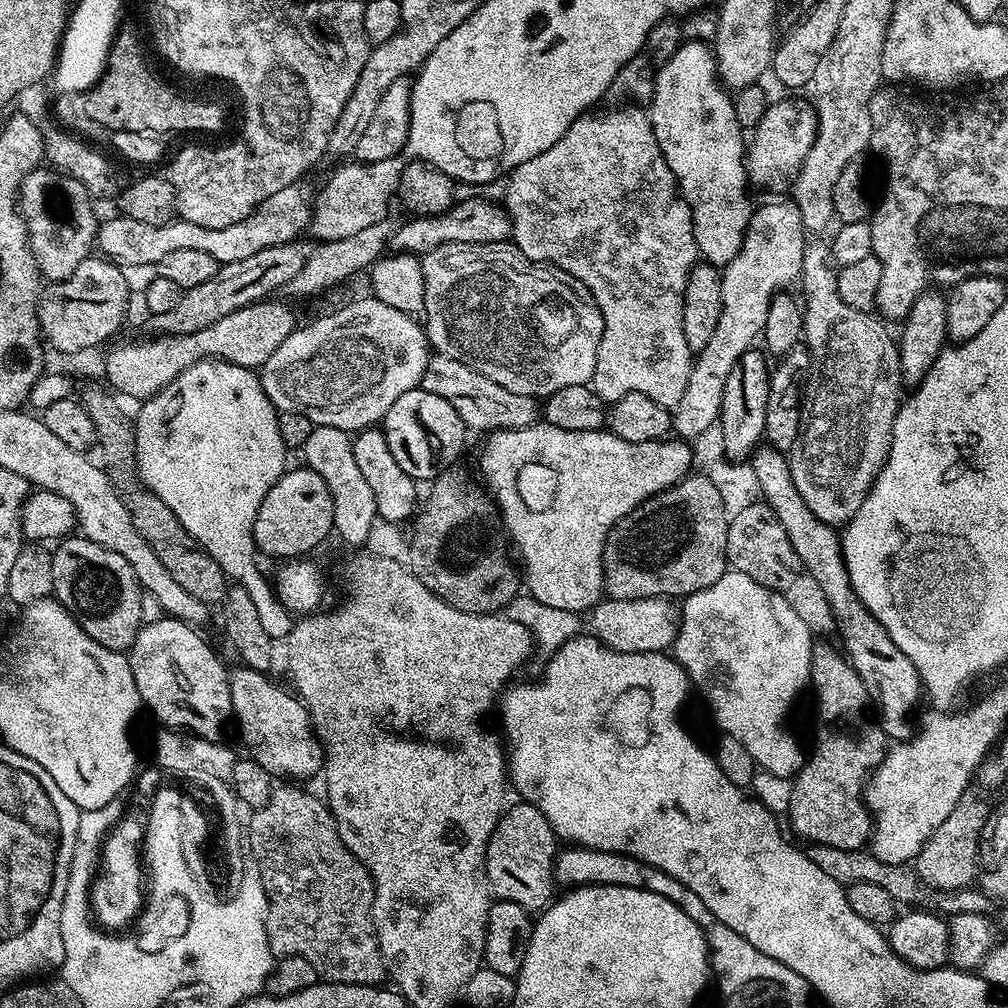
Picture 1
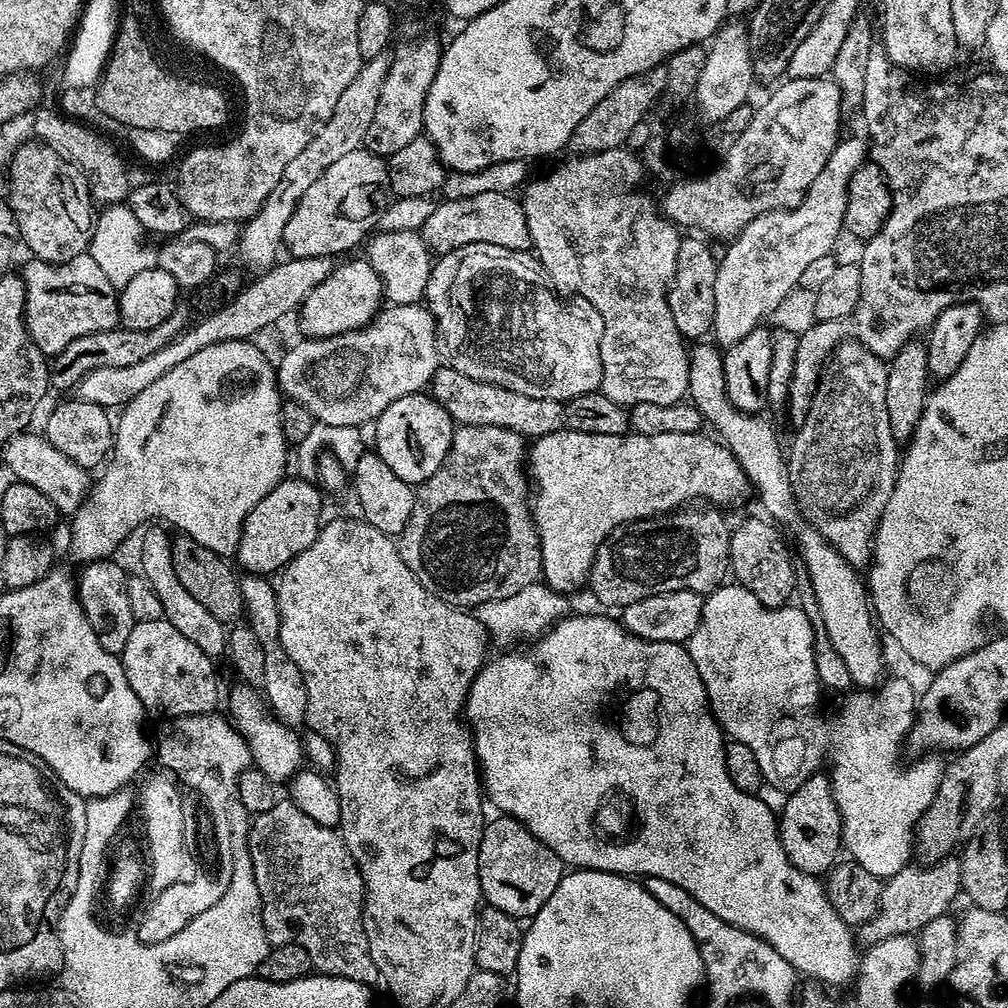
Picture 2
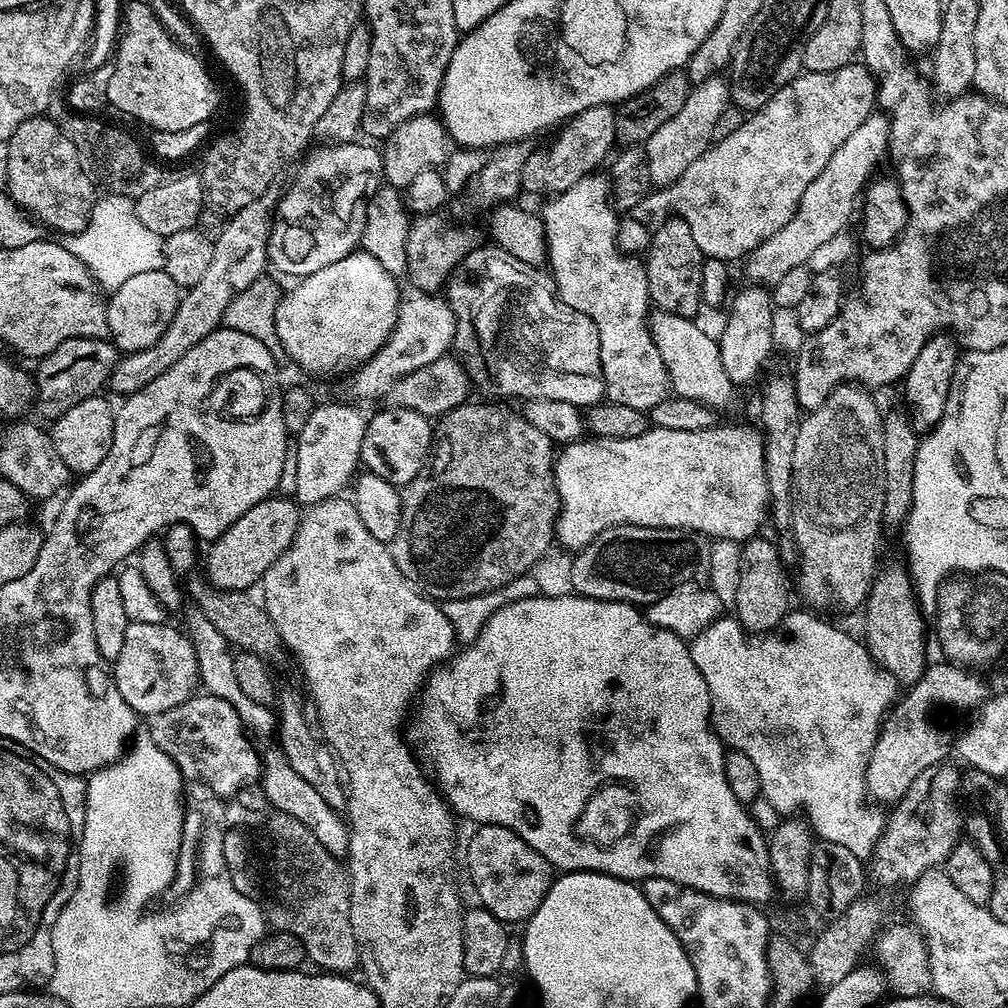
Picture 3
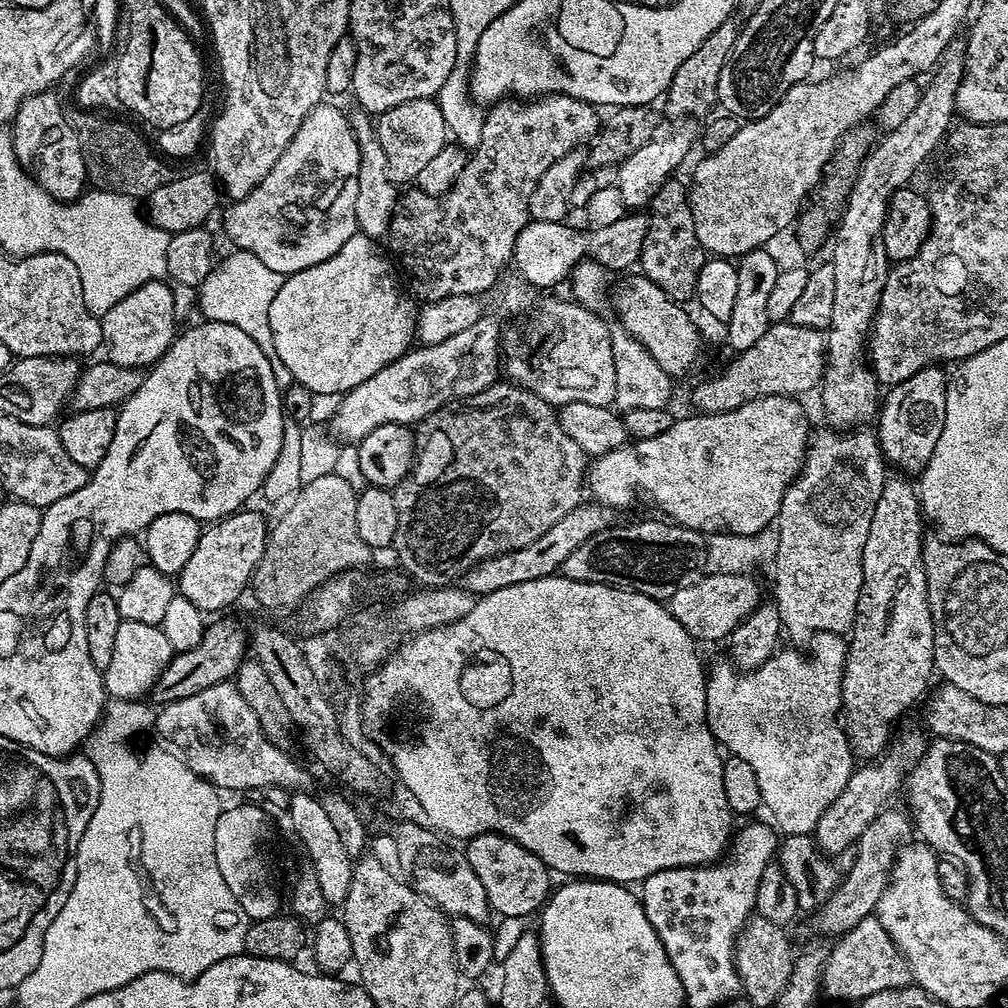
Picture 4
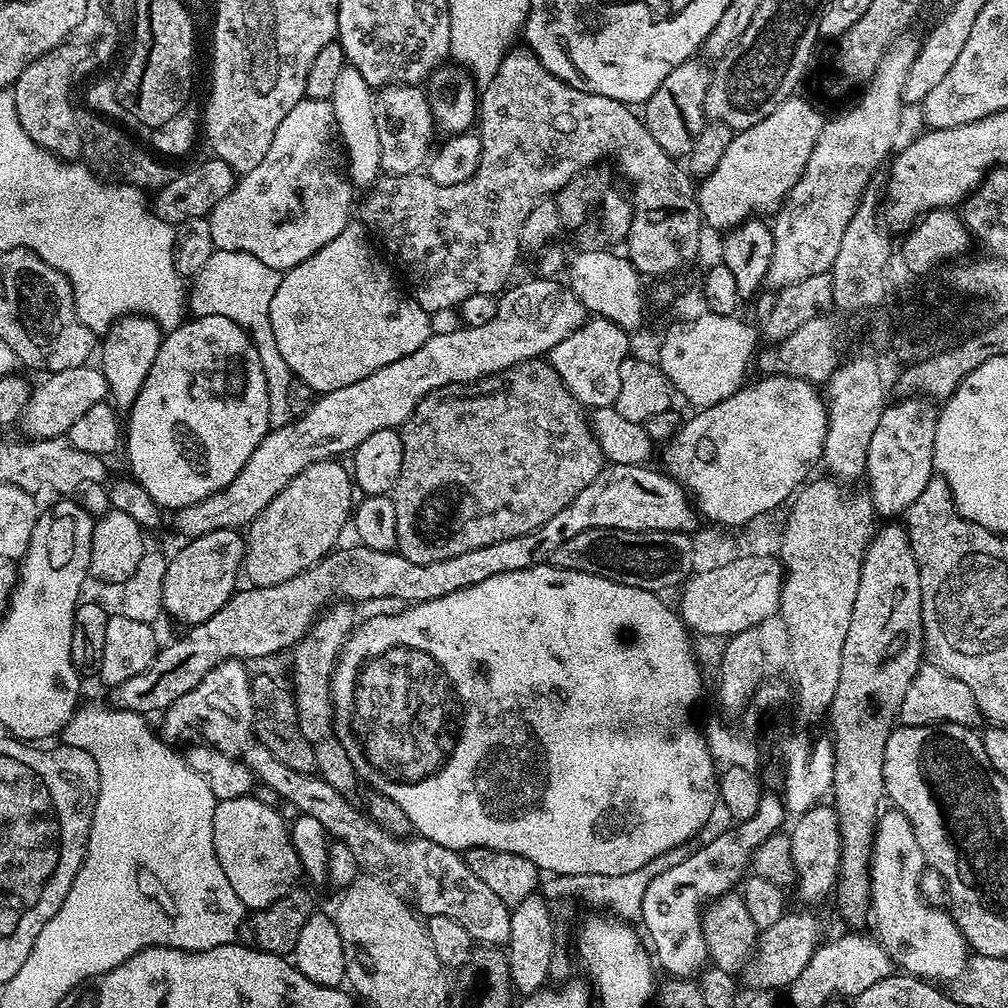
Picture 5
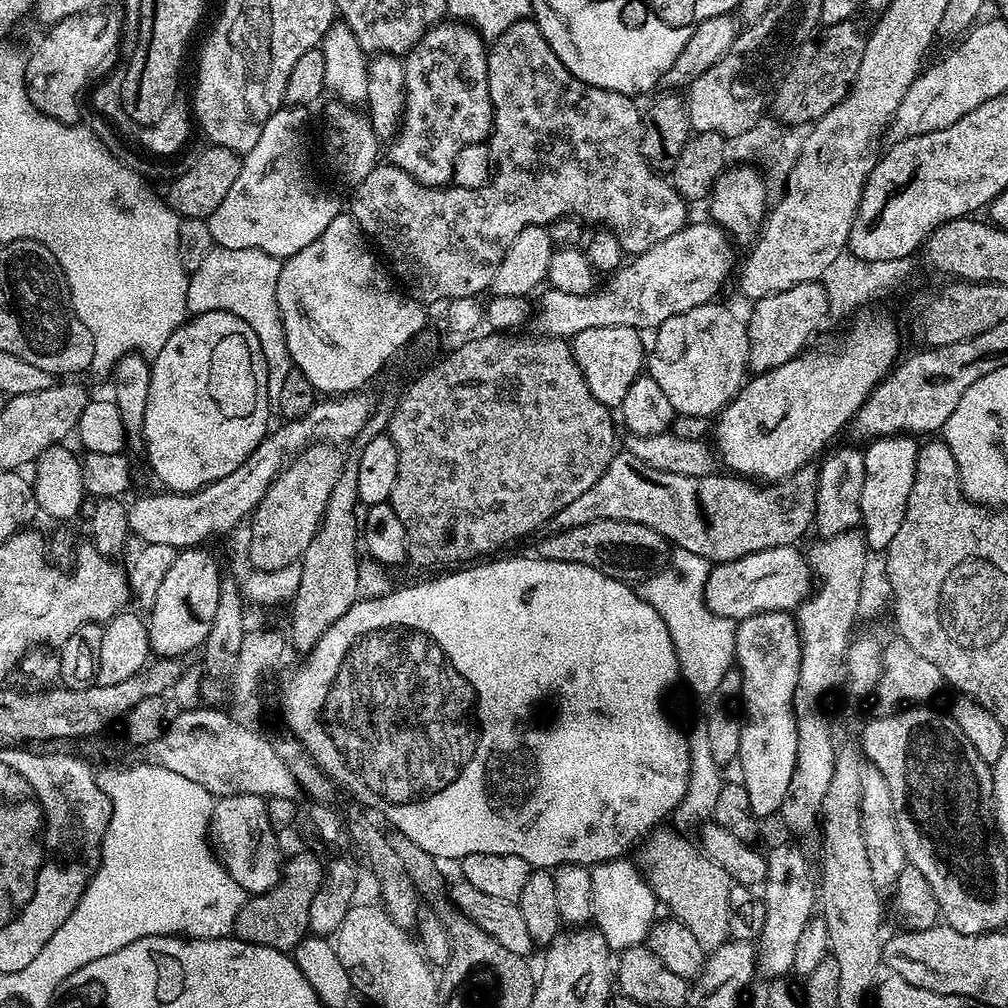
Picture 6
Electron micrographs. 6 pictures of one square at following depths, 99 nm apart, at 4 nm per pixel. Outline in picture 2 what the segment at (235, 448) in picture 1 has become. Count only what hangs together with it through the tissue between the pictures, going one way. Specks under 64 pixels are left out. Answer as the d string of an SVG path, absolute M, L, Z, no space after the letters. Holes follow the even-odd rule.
M251 339L247 340L227 340L218 342L214 346L206 346L206 350L198 350L198 354L186 358L186 362L181 362L174 366L174 370L166 370L162 378L157 378L138 398L134 398L129 404L124 405L118 416L118 423L114 428L114 447L110 453L110 459L106 467L99 473L100 481L93 483L90 488L90 495L80 509L70 517L72 524L72 552L80 559L80 562L90 560L103 560L113 555L112 551L135 530L149 522L163 522L165 525L180 528L183 535L194 538L202 546L214 550L214 554L225 558L232 558L236 555L236 547L242 534L242 526L246 522L246 514L274 490L281 480L285 479L284 463L289 463L290 448L282 434L282 422L280 421L280 406L282 403L282 393L279 384L276 383L276 370L273 361L268 361L264 357L264 352L258 345L252 344Z

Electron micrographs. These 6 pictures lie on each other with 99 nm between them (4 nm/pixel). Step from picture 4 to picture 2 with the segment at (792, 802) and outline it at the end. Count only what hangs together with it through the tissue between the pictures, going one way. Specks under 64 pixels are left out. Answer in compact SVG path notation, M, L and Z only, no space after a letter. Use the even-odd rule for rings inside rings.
M721 583L704 596L702 618L686 642L690 658L694 658L694 666L698 666L704 683L711 715L725 737L750 746L754 758L758 758L758 770L762 770L764 780L784 792L791 792L817 775L823 769L820 767L824 759L832 756L830 783L832 797L840 811L843 849L870 874L882 880L892 877L913 859L916 824L932 801L944 772L944 764L936 754L921 755L913 764L900 768L900 744L902 748L912 729L918 707L917 689L912 689L911 682L900 676L885 679L875 691L849 691L845 695L849 696L840 704L840 716L823 716L820 713L822 685L814 666L816 635L808 615L799 606L767 608L740 583L728 583Z

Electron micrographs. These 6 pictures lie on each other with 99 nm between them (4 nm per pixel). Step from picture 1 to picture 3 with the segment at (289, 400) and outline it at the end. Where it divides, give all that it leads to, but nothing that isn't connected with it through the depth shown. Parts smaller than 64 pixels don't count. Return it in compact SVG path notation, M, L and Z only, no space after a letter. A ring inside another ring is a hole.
M412 294L400 305L390 338L365 364L351 373L352 392L360 400L376 400L387 393L390 382L395 382L418 370L430 366L438 358L449 355L456 338L456 315L447 299L440 294Z

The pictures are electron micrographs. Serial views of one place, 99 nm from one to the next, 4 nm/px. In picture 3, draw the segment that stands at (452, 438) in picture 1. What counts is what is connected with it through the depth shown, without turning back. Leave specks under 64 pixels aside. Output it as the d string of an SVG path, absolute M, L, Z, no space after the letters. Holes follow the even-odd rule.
M387 406L376 417L372 416L362 441L360 464L378 478L403 486L423 472L434 448L434 424L431 419L409 408Z

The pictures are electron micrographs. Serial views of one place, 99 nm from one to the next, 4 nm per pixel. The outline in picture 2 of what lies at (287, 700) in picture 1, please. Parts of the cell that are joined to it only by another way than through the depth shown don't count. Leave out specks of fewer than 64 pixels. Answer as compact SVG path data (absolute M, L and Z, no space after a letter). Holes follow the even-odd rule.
M150 524L143 529L143 536L140 540L138 560L141 575L150 582L158 600L162 604L164 619L166 619L176 630L183 635L194 646L198 646L203 653L213 660L220 659L227 653L227 629L225 623L214 617L210 610L206 610L201 603L195 601L186 588L178 581L178 574L174 571L172 536L163 525ZM236 682L229 694L227 691L226 700L228 696L228 713L229 719L236 728L240 736L243 737L248 746L249 759L251 763L262 770L264 774L272 783L282 784L292 779L303 767L306 757L303 747L303 739L297 734L293 727L289 727L283 723L275 714L268 712L268 705L263 695L250 684L243 682Z

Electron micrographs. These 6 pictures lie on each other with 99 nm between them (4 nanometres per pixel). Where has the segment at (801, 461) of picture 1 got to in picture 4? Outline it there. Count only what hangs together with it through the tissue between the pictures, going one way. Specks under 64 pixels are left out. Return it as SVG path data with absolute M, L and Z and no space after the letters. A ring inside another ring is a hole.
M864 426L855 430L823 431L811 437L804 465L786 490L780 515L774 521L778 536L774 605L783 631L796 646L807 645L817 632L847 633L856 621L858 594L862 590L862 546L866 546L870 518L874 518L874 506L878 506L886 479L886 461L880 454L875 431Z

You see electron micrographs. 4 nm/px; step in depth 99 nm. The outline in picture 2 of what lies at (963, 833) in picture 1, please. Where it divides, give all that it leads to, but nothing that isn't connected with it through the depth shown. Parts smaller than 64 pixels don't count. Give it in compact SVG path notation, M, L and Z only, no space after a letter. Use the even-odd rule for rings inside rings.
M949 856L937 863L920 866L909 864L881 885L878 910L858 928L859 939L865 945L876 944L890 937L919 933L927 922L950 910L950 904L961 891L959 861Z

